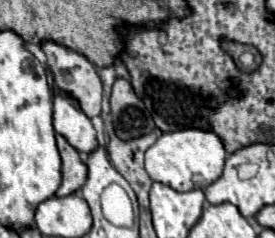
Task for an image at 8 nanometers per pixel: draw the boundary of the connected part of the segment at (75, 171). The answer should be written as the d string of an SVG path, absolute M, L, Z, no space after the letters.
M56 135L56 145L58 145L60 157L62 157L62 183L56 191L56 195L64 197L64 195L74 193L76 189L80 189L82 183L86 183L88 171L86 171L86 165L80 161L78 151L62 135Z

